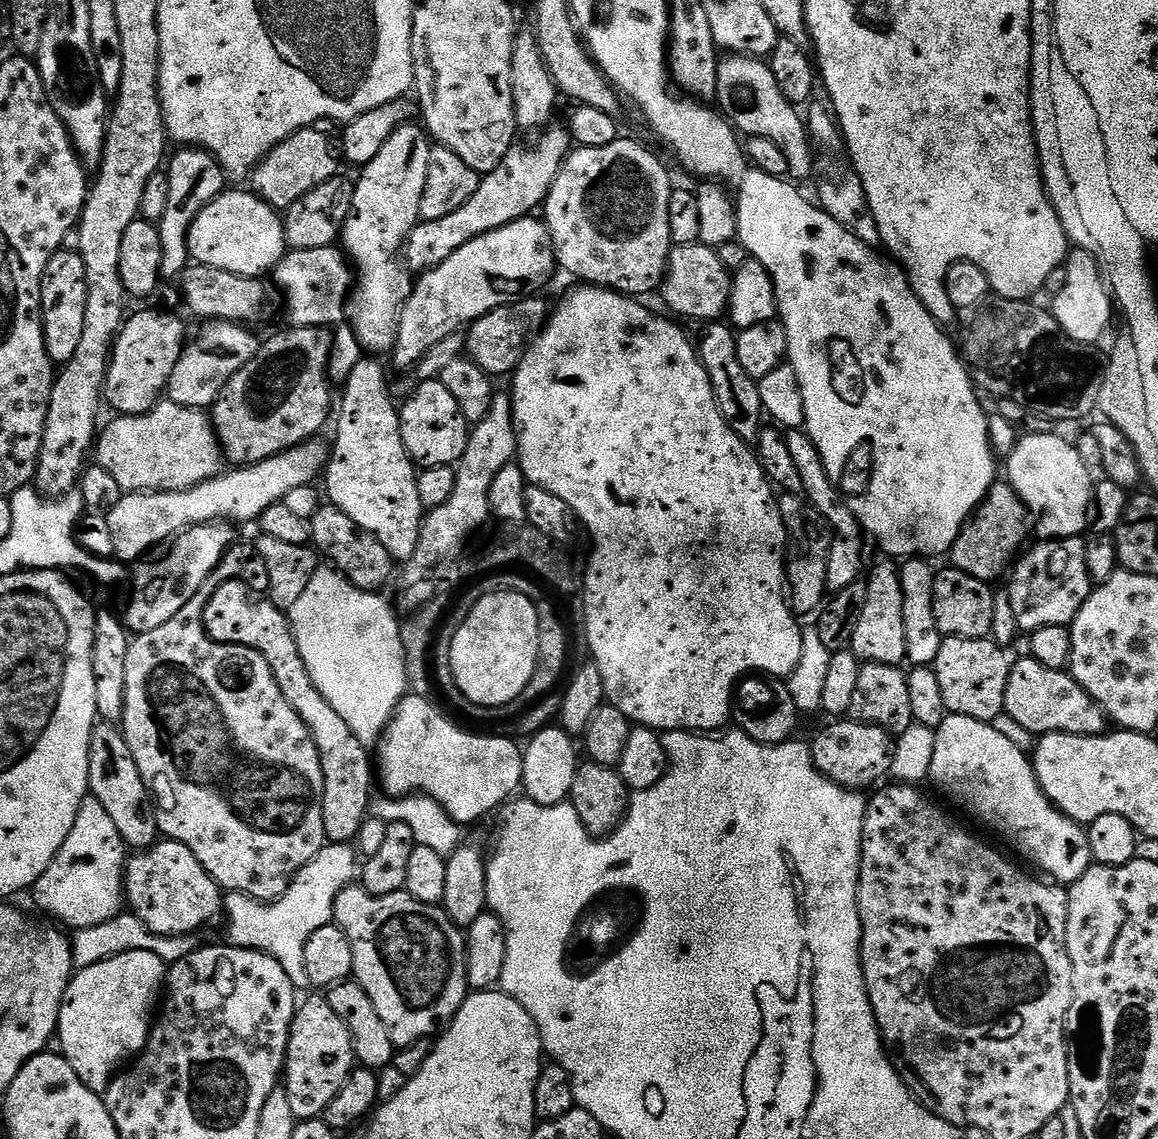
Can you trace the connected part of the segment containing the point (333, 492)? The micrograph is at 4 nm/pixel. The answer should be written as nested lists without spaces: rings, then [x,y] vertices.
[[[364,370],[357,371],[351,388],[353,393],[346,393],[344,401],[338,404],[340,421],[336,424],[336,445],[331,445],[330,459],[326,465],[329,488],[327,499],[332,506],[348,515],[360,529],[373,535],[386,548],[393,561],[411,561],[420,544],[420,529],[424,527],[426,509],[418,494],[417,465],[408,457],[402,442],[400,413],[397,405],[392,405],[391,394],[384,392],[383,382],[371,380]]]

